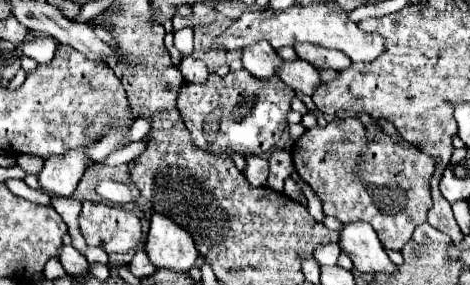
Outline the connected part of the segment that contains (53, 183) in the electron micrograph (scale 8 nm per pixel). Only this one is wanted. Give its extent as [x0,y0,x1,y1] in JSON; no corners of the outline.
[38,149,88,197]

